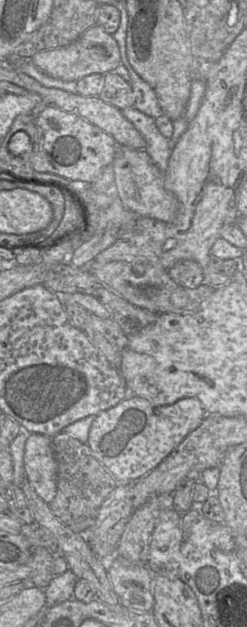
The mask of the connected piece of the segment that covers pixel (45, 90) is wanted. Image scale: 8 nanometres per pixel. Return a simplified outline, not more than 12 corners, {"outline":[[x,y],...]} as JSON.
{"outline":[[21,70],[26,89],[46,105],[81,116],[119,146],[146,150],[122,110],[98,96],[45,87]]}

